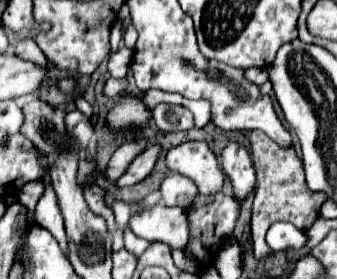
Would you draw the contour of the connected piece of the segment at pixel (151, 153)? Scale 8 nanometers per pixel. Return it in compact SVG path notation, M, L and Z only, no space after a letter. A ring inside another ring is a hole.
M153 144L149 146L145 152L141 152L127 168L127 172L121 176L121 180L115 182L115 186L119 188L125 188L125 186L133 186L137 182L141 182L143 178L147 178L157 162L157 156L159 156L159 146Z

